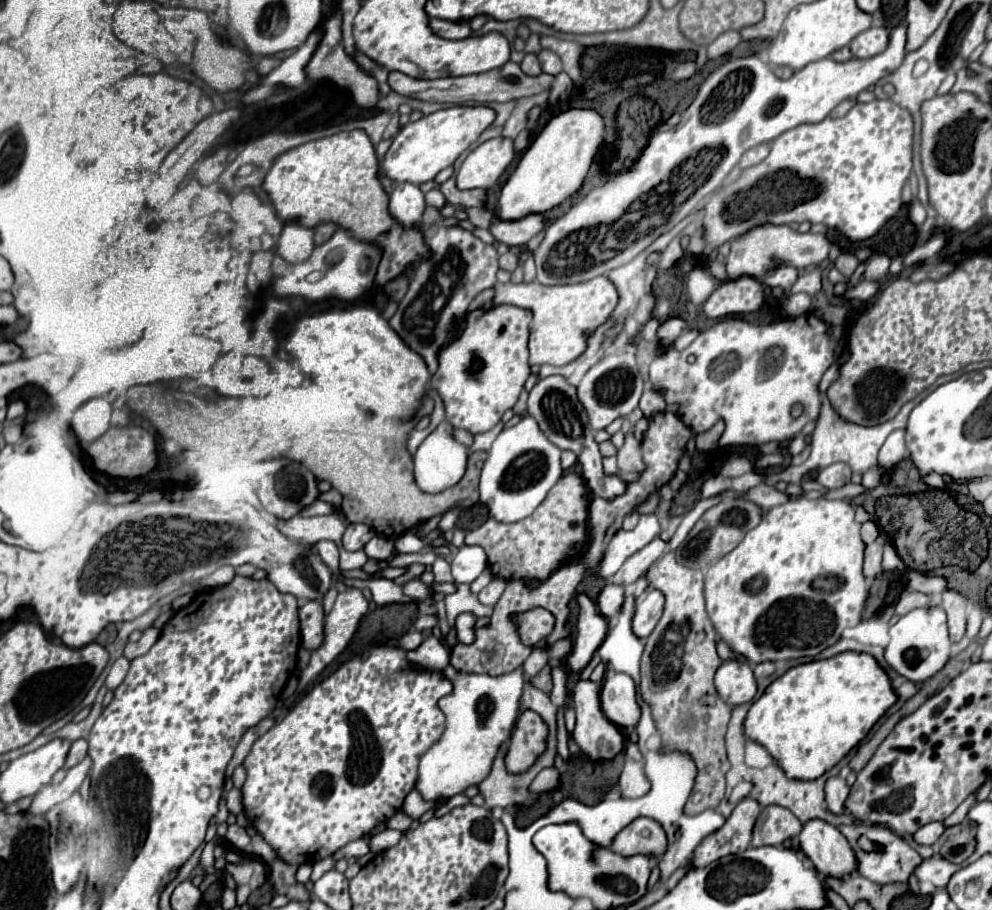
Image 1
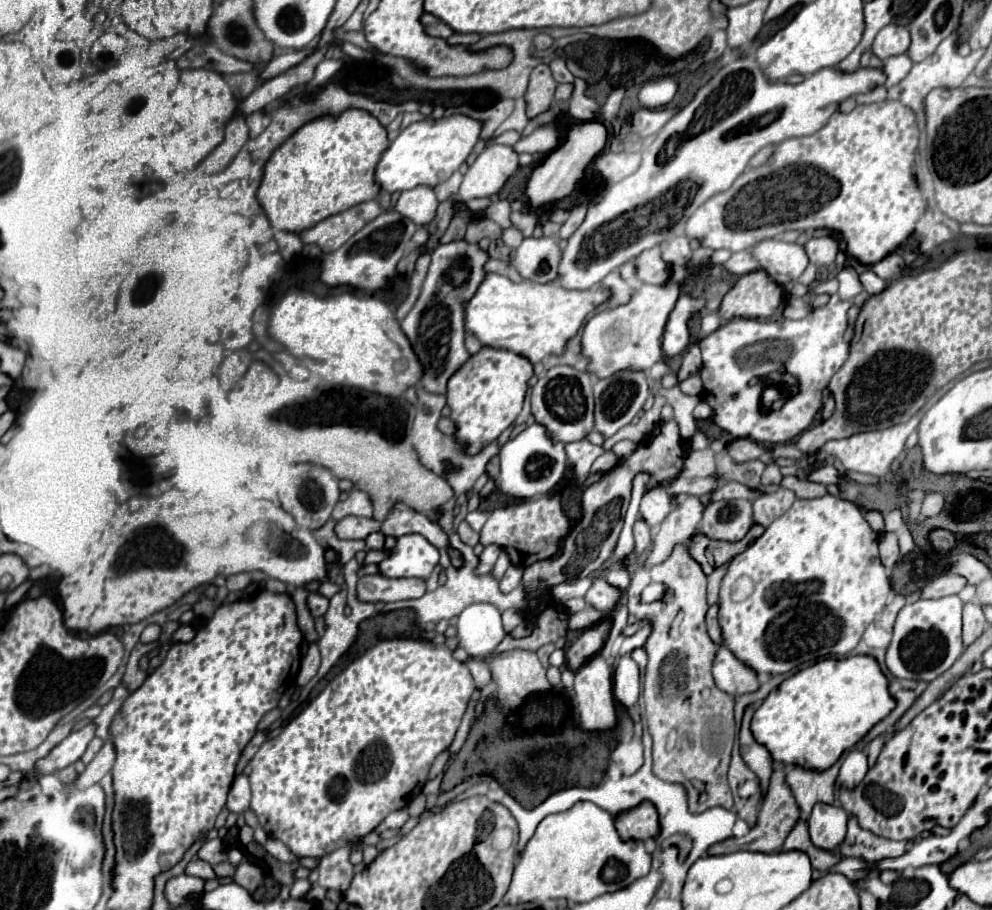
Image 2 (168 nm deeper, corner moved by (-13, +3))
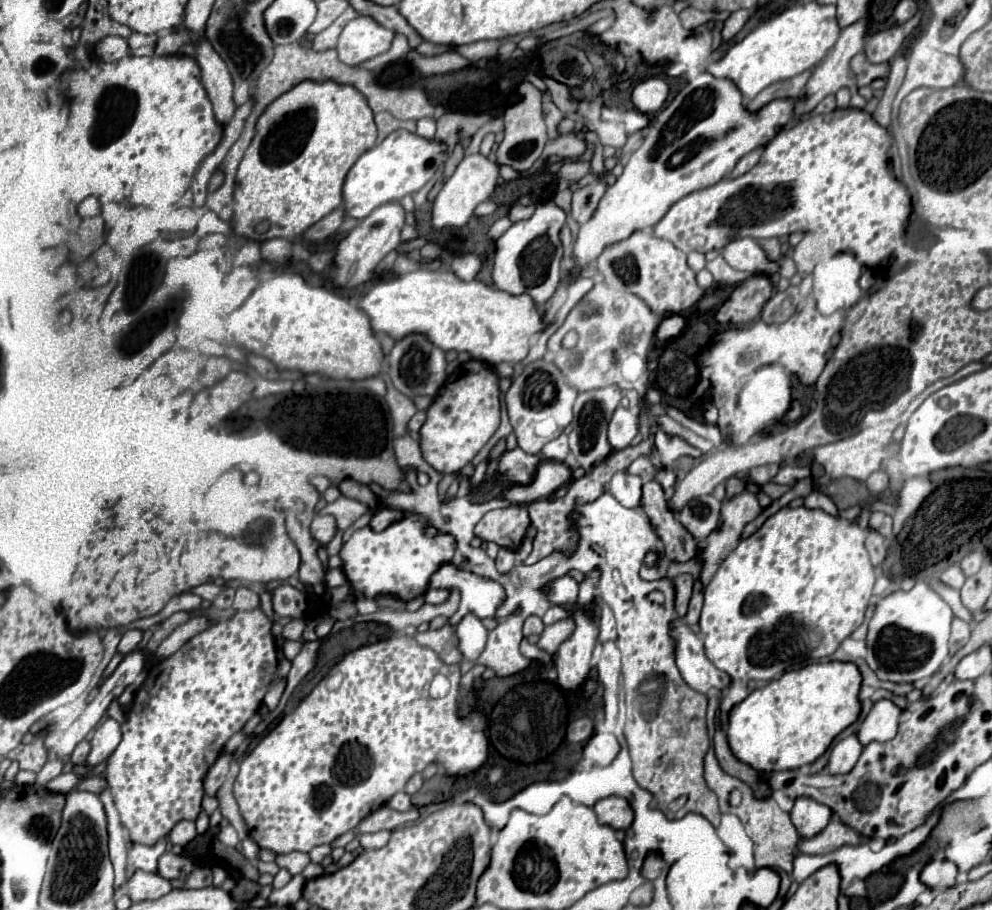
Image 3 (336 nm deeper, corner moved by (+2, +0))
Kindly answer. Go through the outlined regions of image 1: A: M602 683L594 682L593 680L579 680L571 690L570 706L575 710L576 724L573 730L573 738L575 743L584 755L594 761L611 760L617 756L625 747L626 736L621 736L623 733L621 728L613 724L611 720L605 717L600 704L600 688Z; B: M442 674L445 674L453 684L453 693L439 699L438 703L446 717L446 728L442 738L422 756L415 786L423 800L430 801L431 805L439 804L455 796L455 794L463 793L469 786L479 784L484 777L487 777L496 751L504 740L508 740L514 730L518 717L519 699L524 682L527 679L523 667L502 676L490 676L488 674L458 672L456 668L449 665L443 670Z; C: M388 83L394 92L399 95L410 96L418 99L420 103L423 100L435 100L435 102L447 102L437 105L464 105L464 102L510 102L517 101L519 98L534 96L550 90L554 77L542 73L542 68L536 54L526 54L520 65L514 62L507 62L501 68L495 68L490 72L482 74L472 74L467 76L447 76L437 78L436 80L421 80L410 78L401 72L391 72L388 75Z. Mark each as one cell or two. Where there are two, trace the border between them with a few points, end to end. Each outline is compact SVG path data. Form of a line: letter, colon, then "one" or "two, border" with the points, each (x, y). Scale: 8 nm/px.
A: one
B: one
C: two, border (520, 65), (520, 69), (528, 75), (534, 76), (542, 73)

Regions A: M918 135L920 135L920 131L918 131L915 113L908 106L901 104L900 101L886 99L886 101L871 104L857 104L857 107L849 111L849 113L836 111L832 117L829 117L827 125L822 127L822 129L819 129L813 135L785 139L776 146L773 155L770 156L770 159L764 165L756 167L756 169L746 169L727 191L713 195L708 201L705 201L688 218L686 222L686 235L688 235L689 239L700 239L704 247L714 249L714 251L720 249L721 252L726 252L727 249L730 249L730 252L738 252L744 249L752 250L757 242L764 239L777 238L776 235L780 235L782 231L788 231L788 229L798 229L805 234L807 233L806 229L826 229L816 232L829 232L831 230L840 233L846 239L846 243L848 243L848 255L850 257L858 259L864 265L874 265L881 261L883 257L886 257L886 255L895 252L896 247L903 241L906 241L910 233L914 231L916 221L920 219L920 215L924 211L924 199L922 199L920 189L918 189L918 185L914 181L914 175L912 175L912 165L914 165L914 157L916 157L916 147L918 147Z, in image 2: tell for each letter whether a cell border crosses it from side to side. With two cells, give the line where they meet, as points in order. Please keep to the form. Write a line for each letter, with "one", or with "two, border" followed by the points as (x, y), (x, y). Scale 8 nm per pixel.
A: one

